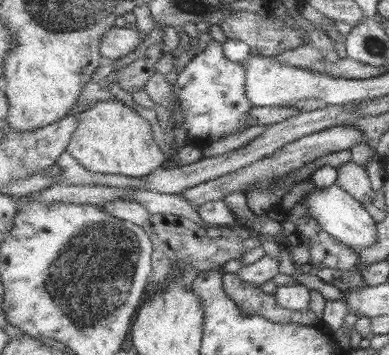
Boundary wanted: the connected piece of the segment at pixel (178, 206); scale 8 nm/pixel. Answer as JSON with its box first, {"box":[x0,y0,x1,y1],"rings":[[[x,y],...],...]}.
{"box":[124,190,208,227],"rings":[[[131,190],[127,191],[124,199],[136,200],[138,203],[144,204],[153,215],[178,215],[195,221],[202,227],[208,226],[199,212],[199,207],[193,206],[184,194],[170,195],[150,190]]]}

